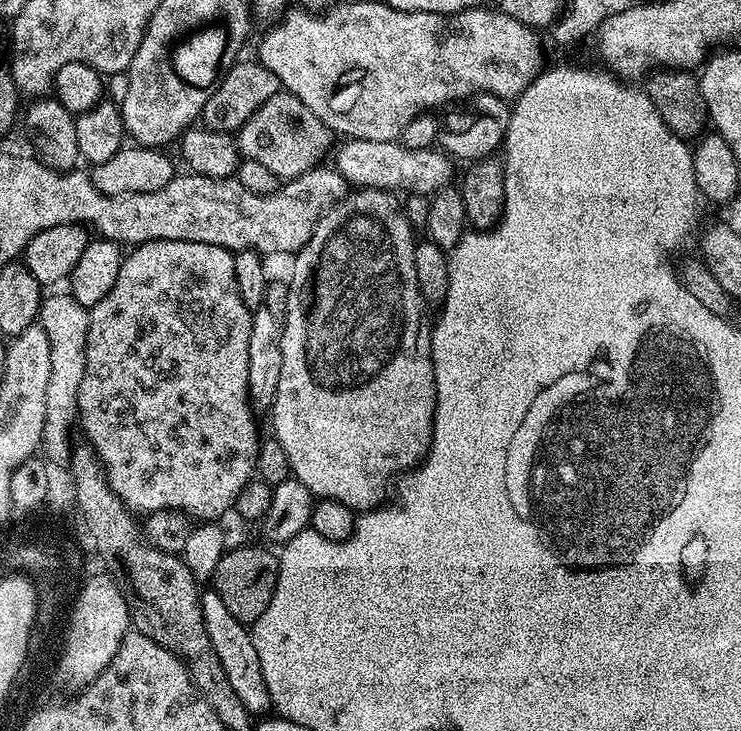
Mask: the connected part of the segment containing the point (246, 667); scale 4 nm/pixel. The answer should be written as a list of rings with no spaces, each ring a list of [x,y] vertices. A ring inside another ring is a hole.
[[[208,586],[200,593],[200,605],[202,606],[202,618],[206,622],[206,634],[210,634],[210,642],[218,653],[218,659],[222,661],[222,671],[226,679],[242,701],[242,706],[253,714],[269,711],[272,708],[270,690],[266,690],[266,674],[262,674],[262,662],[258,659],[258,650],[254,650],[254,642],[249,625],[238,622],[226,602],[217,594],[215,587]]]

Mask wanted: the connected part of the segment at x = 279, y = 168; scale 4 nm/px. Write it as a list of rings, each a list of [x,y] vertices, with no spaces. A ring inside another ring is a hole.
[[[282,90],[241,126],[238,147],[243,159],[262,162],[262,166],[287,182],[317,167],[328,147],[329,150],[333,147],[332,139],[334,136],[329,128],[298,97]]]

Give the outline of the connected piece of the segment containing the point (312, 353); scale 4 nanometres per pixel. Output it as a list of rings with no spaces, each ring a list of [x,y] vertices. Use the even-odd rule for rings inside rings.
[[[356,188],[349,191],[348,195],[343,196],[320,217],[304,247],[295,253],[292,280],[287,281],[288,309],[282,318],[284,328],[279,329],[282,368],[278,377],[277,396],[270,409],[272,428],[276,431],[273,432],[274,438],[282,442],[282,450],[286,450],[286,458],[290,458],[292,476],[300,480],[313,497],[337,500],[357,514],[377,507],[385,499],[384,487],[388,479],[390,484],[393,477],[405,470],[415,469],[428,455],[428,448],[432,445],[432,419],[436,417],[432,328],[430,320],[424,317],[426,301],[418,282],[418,270],[414,266],[417,241],[412,240],[414,227],[408,221],[401,201],[396,201],[392,196],[395,195],[391,191],[382,188]]]

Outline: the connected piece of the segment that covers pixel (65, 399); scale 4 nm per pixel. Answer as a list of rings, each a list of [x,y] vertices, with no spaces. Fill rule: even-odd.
[[[71,294],[43,297],[38,322],[50,338],[50,386],[46,386],[46,418],[42,448],[56,460],[67,461],[70,456],[68,430],[78,416],[76,399],[78,386],[86,370],[89,309],[83,308]]]

